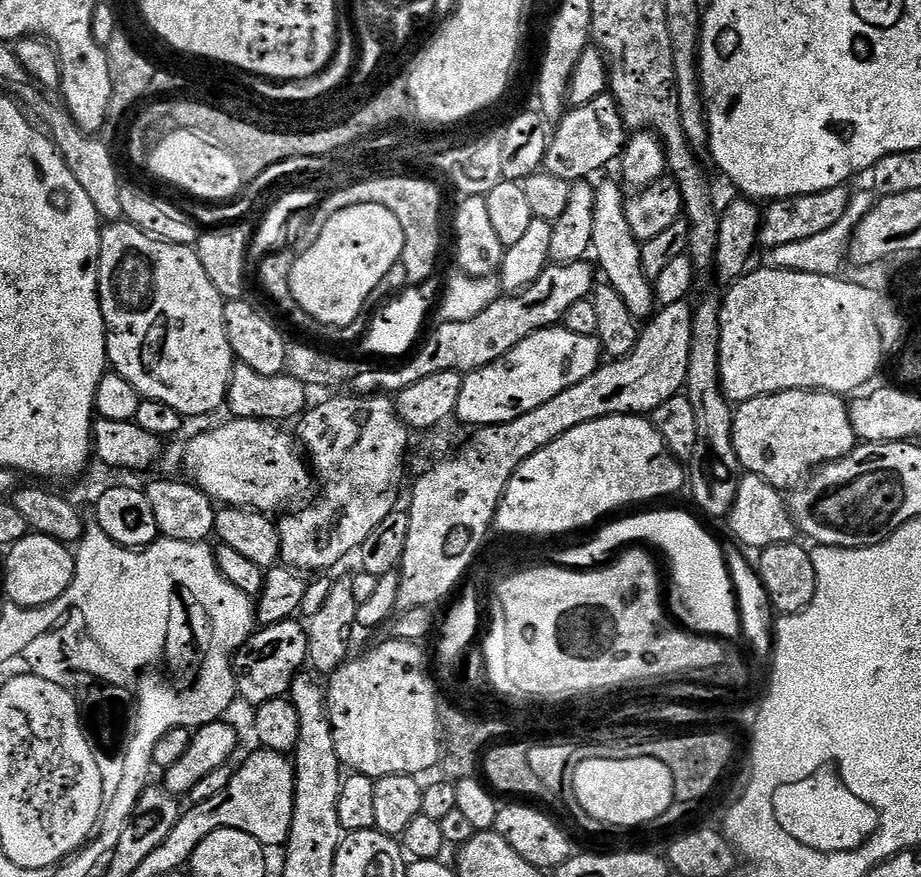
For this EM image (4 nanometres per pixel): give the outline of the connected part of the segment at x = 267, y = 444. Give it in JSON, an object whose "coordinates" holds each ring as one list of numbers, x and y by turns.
{"coordinates":[[232,418,232,419,229,419,229,421,230,421,230,422,229,422,229,424,224,424,224,425,222,425,222,426,221,426,221,428,212,428,212,429,210,429,210,430,209,430,209,432,204,432,204,433,202,433,202,434,201,434,201,436,196,436,196,437,194,437,194,438,193,438,193,440,192,440,192,441,190,441,190,442,189,442,189,444,188,444,188,445,186,445,186,446,185,446,185,448,184,448,184,472,185,472,185,473,184,473,184,472,183,472,183,475,184,475,184,476,185,476,185,477,187,477,187,479,188,479,188,480,189,480,189,481,191,481,191,483,193,483,193,484,195,484,195,485,196,485,196,487,198,487,198,488,201,488,201,490,203,490,203,491,204,491,204,493,205,493,205,494,207,494,207,495,208,495,208,496,210,496,210,497,212,497,212,499,213,499,213,501,216,501,216,502,219,502,219,503,220,503,220,504,221,504,221,505,224,505,224,506,227,506,227,507,229,507,229,508,250,508,250,509,253,509,253,510,255,510,255,511,257,511,257,512,263,512,263,513,265,513,265,514,276,514,276,511,278,511,278,510,279,510,279,508,284,508,284,507,285,507,285,508,284,508,284,509,287,509,287,508,288,508,288,507,289,507,289,506,292,506,292,505,288,505,288,506,287,506,287,504,292,504,292,503,294,503,294,502,295,502,295,500,300,500,300,499,302,499,302,498,303,498,303,496,304,496,304,495,306,495,306,494,307,494,307,492,308,492,308,476,309,476,309,480,310,480,310,468,309,468,309,465,308,465,308,464,307,464,307,463,306,463,306,460,305,460,305,457,304,457,304,456,303,456,303,455,302,455,302,452,301,452,301,449,300,449,300,448,299,448,299,447,298,447,298,444,297,444,297,441,296,441,296,440,295,440,295,439,293,439,293,437,292,437,292,440,293,440,293,441,292,441,292,440,291,440,291,438,290,438,290,437,288,437,288,436,287,436,287,434,286,434,286,433,284,433,284,432,283,432,283,430,282,430,282,429,280,429,280,428,283,428,283,427,281,427,281,425,280,425,280,424,279,424,279,423,276,423,276,422,269,422,269,421,266,421,266,420,238,420,238,419,235,419,235,418]]}

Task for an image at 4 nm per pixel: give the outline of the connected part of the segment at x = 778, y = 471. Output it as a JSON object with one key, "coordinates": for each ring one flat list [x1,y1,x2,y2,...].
{"coordinates":[[810,388,775,392,745,400,735,409,732,417,734,450,745,473,761,476,775,488,795,490,823,464,848,456,858,447,858,437,848,413,849,401,835,392,817,392]]}

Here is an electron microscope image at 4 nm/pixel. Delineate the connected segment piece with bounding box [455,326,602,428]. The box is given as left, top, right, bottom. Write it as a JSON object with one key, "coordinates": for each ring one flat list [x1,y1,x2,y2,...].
{"coordinates":[[563,326,543,328,530,334,530,338,522,338,522,342,502,354,502,358,464,376,455,419,480,428,509,424,514,418,522,418,522,414,530,414,530,410,538,410,538,406,546,406,546,402,558,398,562,390,578,386,578,382,590,378,601,363,602,349,595,336,574,334]]}

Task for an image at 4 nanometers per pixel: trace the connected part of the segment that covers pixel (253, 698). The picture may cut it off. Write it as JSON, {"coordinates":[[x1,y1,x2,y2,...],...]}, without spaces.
{"coordinates":[[293,618,261,627,260,640,248,648,248,660,238,660,238,692,248,702,259,706,291,693,300,667,308,660,308,634,298,621]]}

